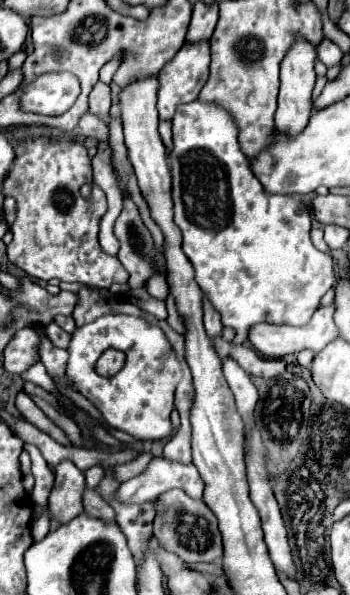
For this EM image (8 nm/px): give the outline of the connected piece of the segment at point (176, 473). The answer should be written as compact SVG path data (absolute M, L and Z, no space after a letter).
M156 457L144 473L124 481L116 495L122 503L146 503L160 497L168 489L182 489L192 499L202 499L204 481L192 463L182 465Z

